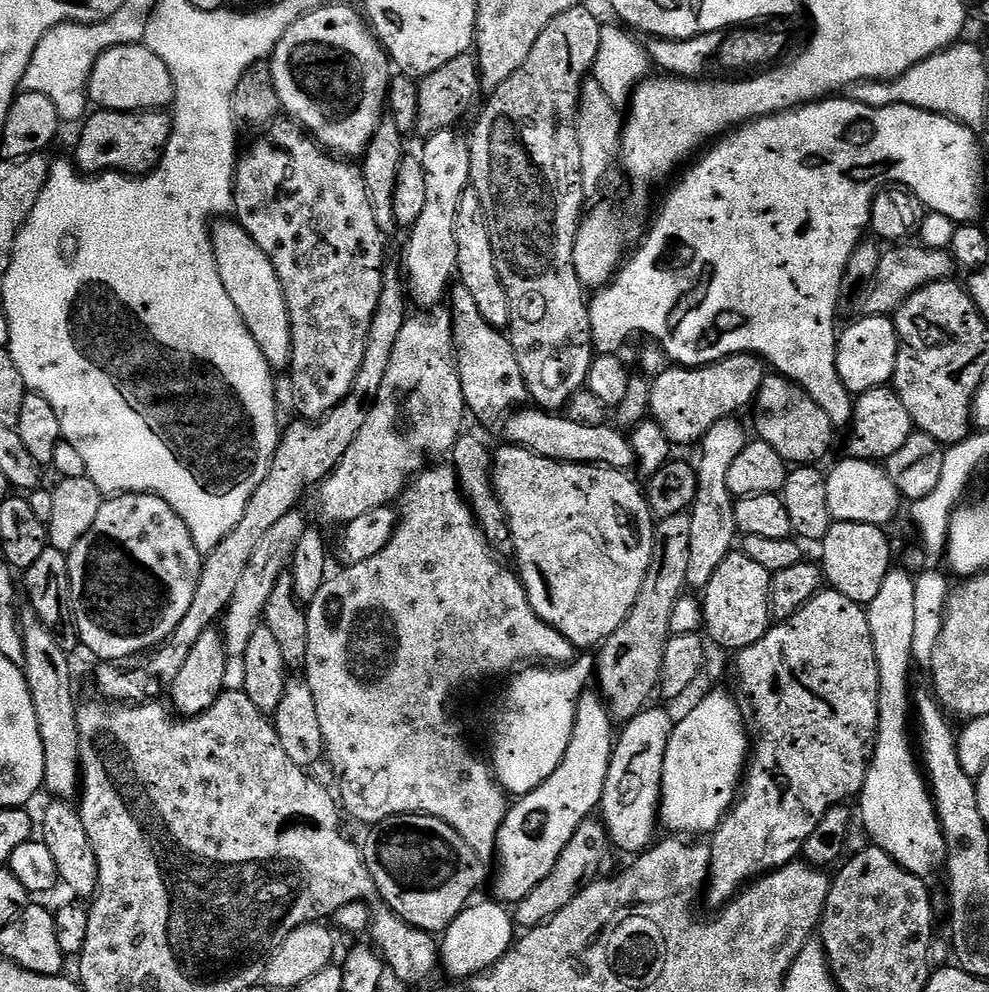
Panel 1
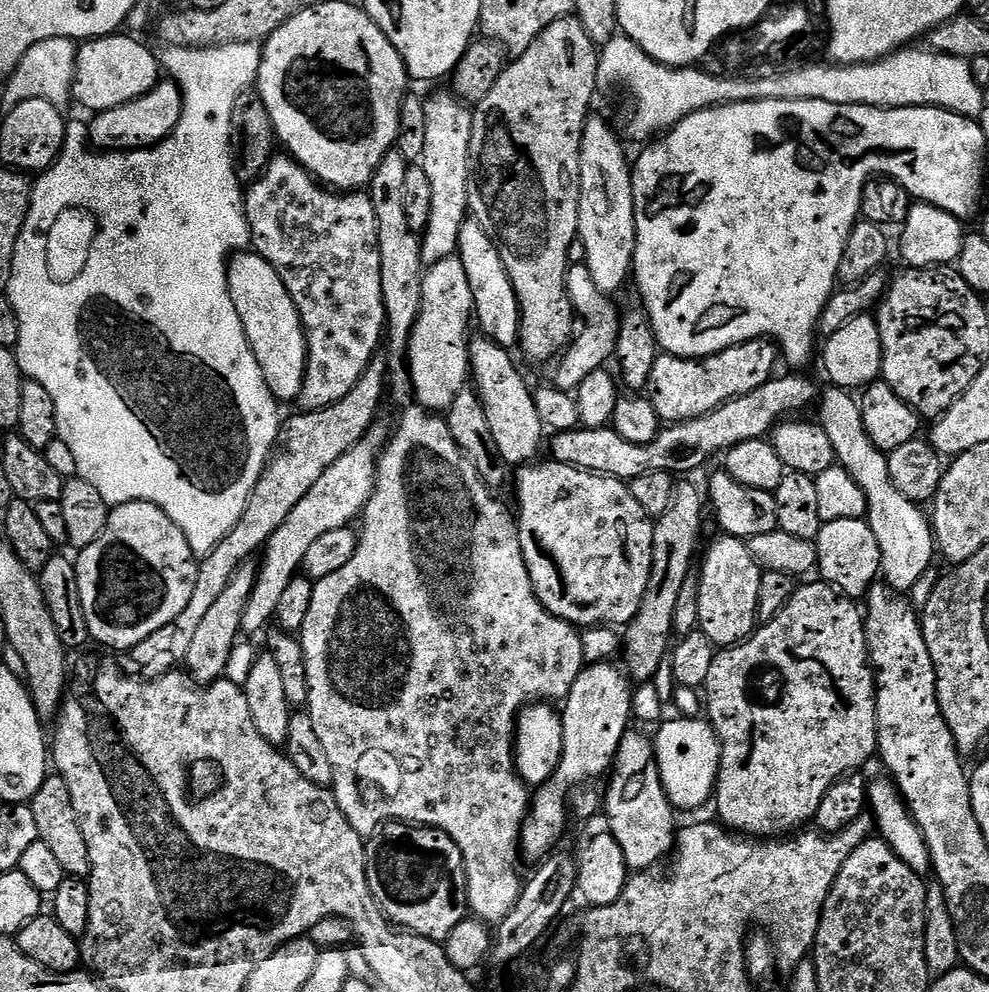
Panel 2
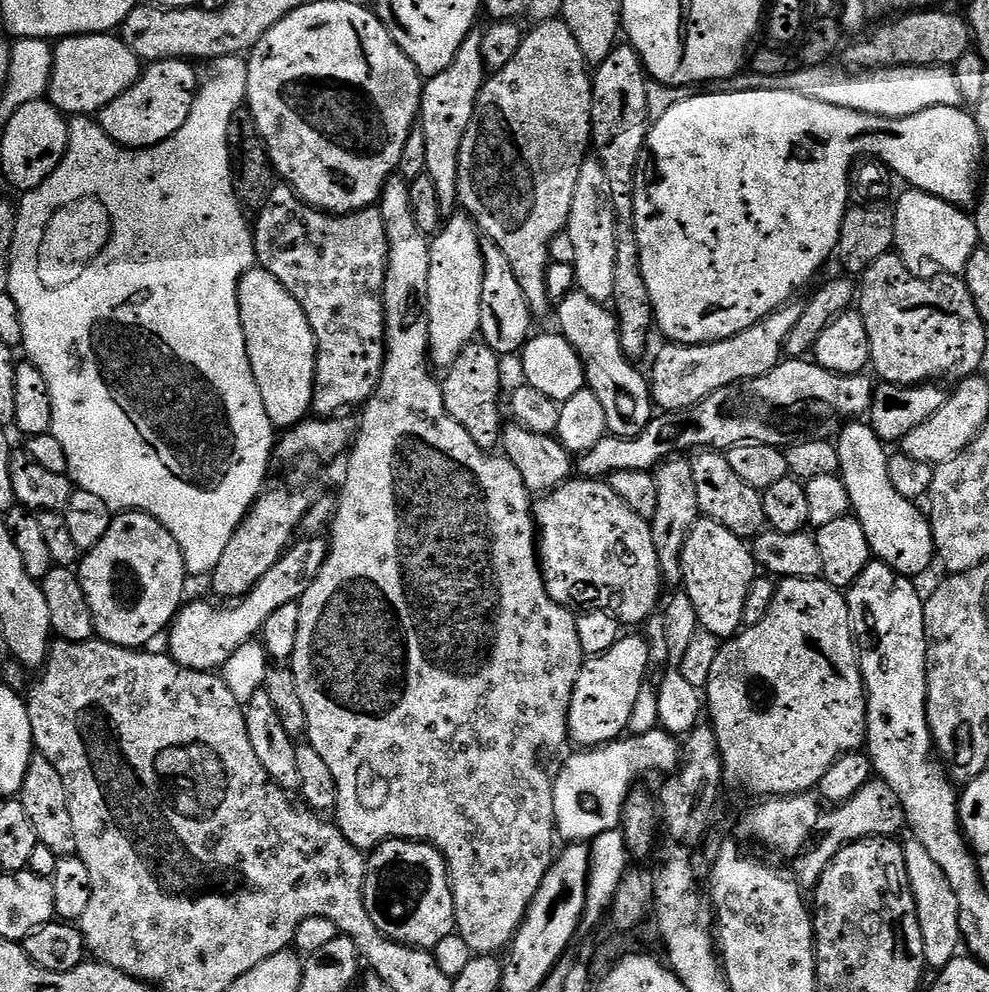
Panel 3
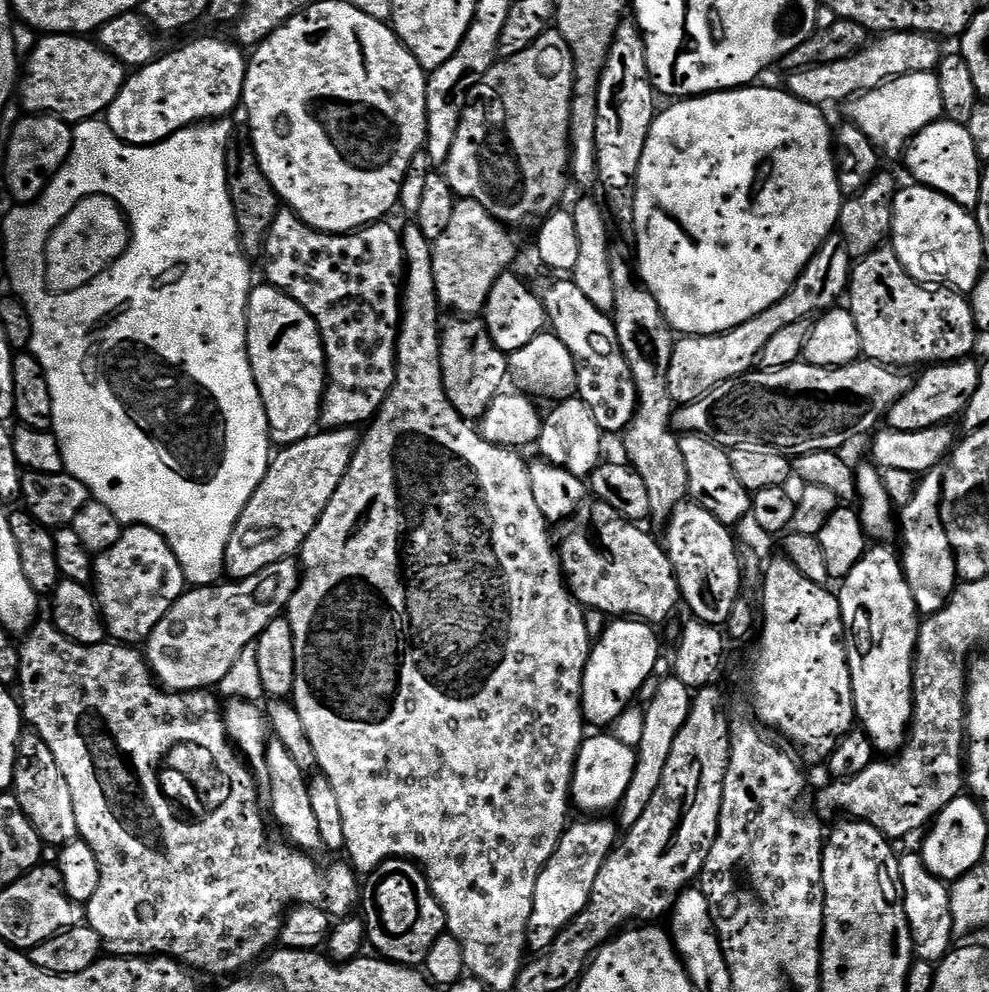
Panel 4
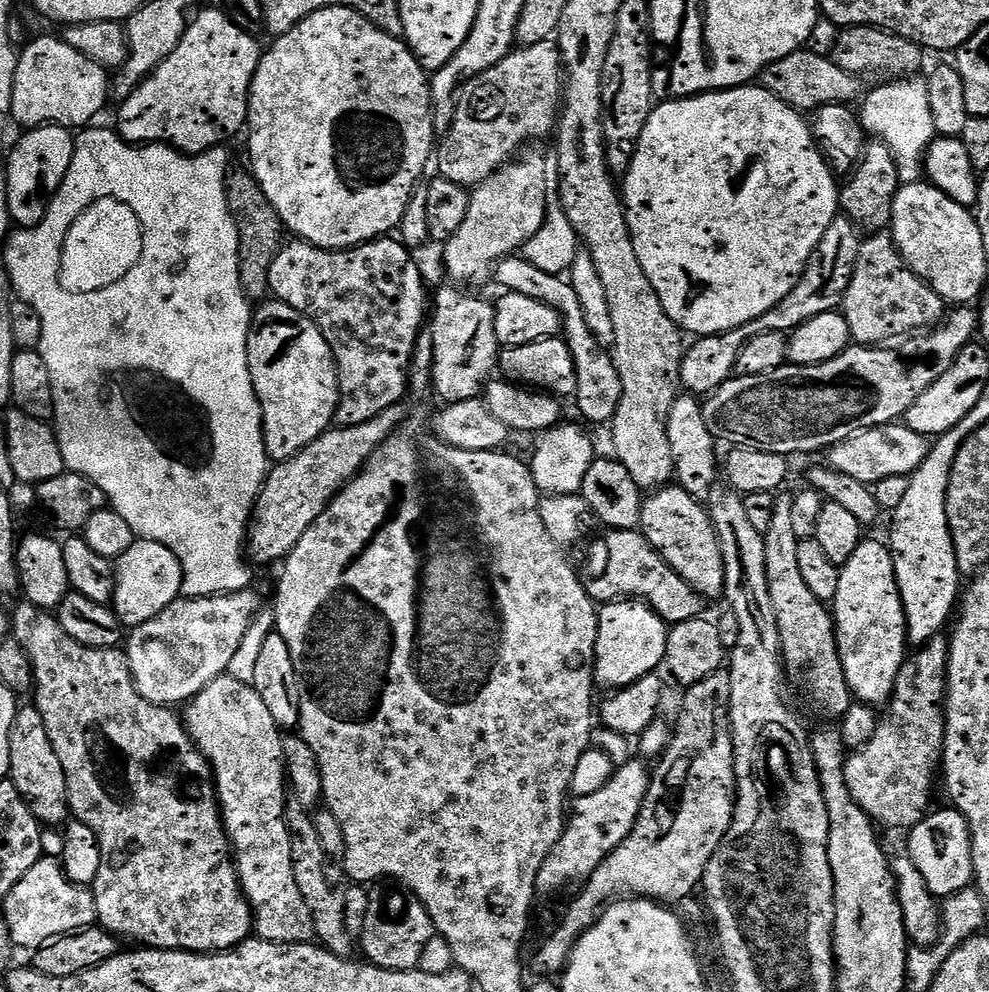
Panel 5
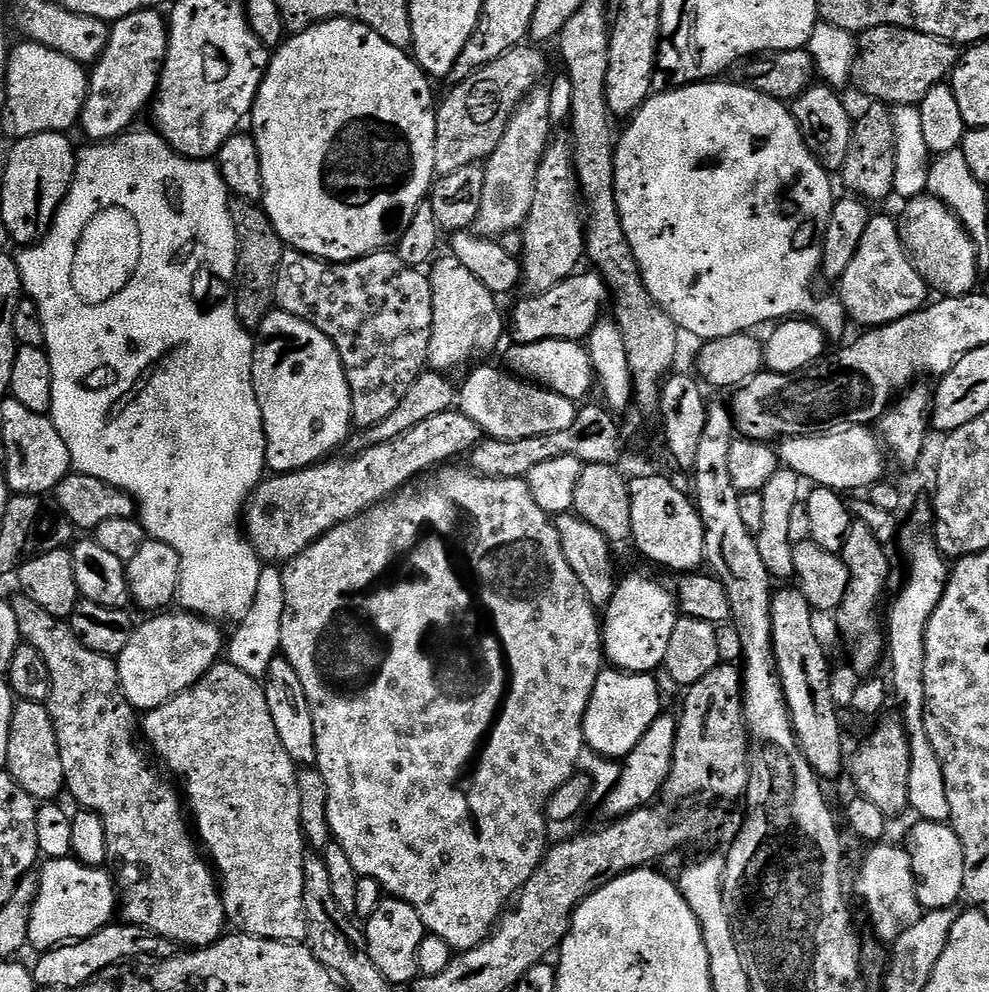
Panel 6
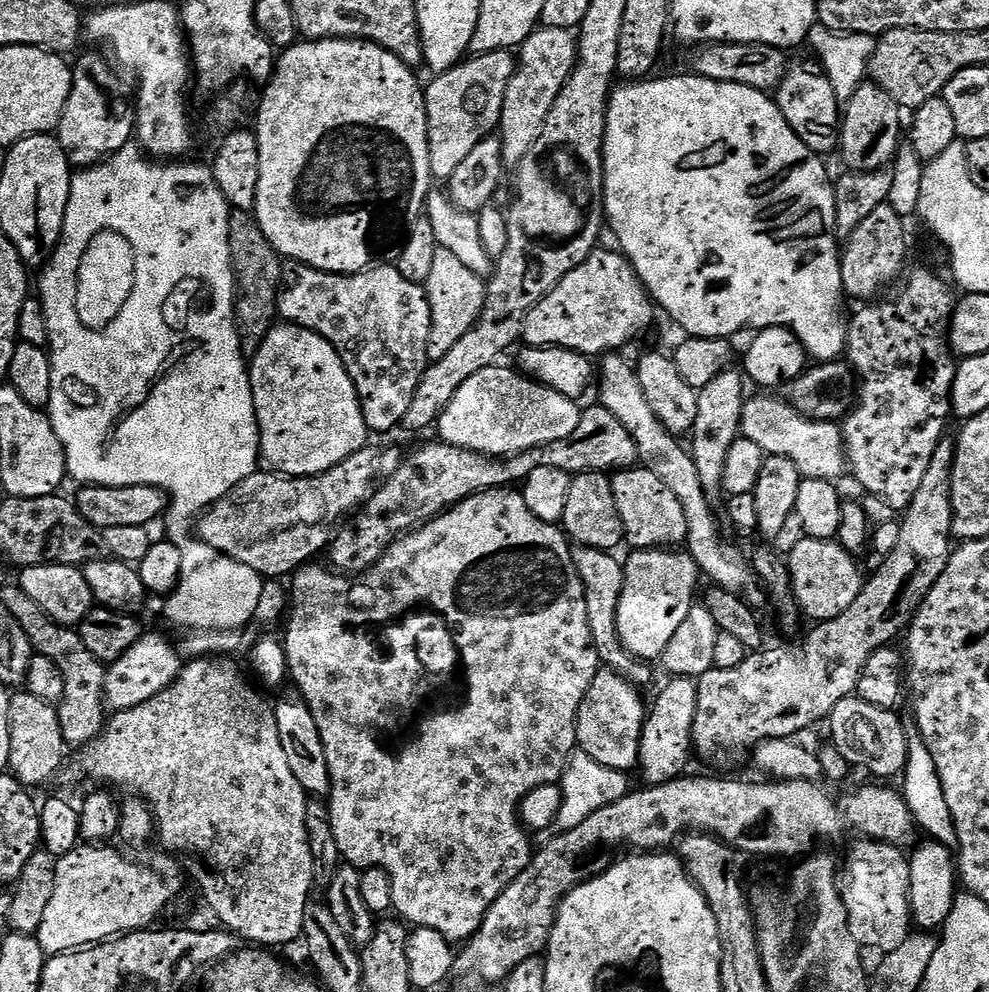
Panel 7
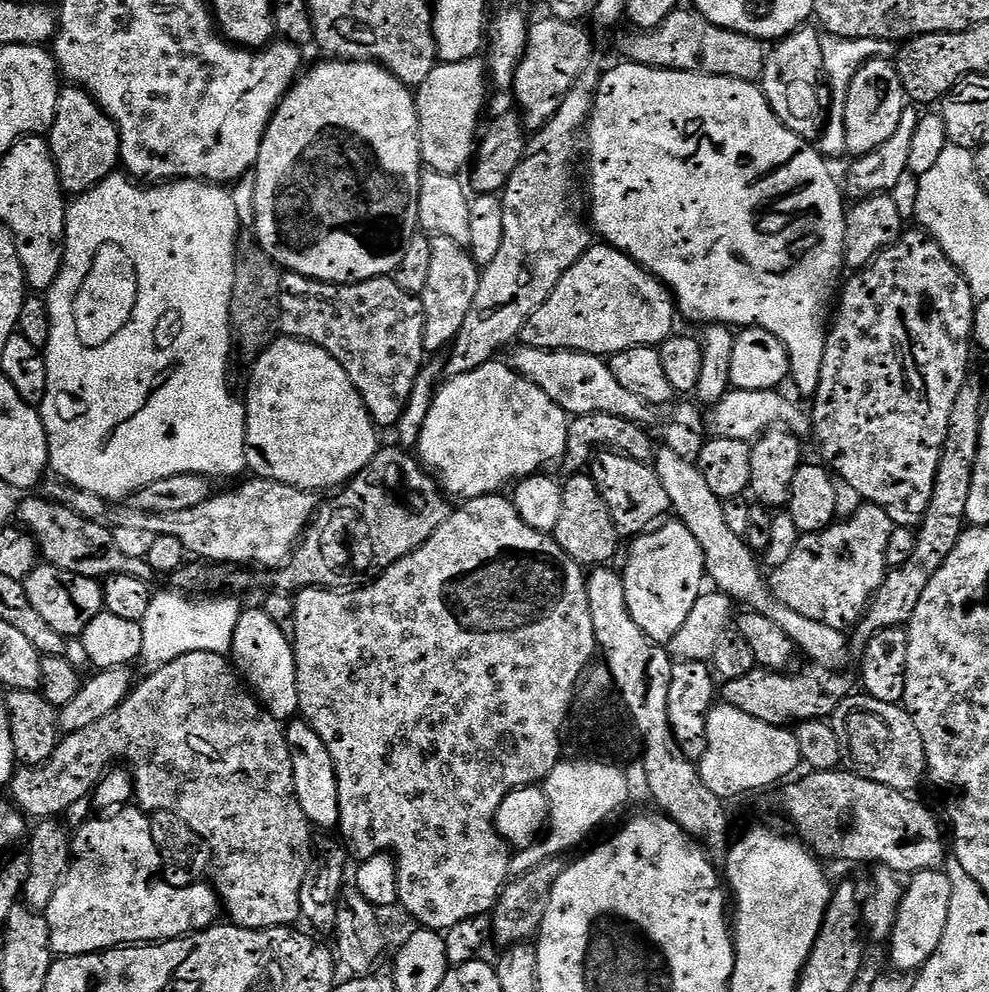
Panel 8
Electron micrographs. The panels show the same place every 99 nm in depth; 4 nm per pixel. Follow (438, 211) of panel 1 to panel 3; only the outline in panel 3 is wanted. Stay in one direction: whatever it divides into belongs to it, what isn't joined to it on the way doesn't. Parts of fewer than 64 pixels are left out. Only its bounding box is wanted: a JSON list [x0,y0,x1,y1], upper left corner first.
[418,30,486,214]

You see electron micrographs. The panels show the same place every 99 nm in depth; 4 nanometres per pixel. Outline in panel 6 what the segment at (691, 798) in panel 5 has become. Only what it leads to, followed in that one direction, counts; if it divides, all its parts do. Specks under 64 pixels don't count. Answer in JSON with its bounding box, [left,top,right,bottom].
[663,662,748,800]

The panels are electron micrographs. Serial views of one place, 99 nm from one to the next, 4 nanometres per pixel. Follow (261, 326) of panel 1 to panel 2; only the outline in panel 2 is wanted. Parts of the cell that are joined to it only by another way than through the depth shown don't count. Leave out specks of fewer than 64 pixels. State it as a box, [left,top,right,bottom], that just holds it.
[228,250,308,402]

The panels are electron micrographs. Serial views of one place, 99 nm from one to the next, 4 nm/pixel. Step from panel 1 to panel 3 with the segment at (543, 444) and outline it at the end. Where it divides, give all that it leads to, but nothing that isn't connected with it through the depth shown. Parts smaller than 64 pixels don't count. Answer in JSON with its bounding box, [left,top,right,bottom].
[578,358,874,478]

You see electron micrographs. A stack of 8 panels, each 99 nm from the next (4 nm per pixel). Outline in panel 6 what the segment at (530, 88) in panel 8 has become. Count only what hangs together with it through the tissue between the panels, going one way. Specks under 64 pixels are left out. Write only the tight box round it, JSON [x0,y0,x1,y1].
[475,86,552,238]

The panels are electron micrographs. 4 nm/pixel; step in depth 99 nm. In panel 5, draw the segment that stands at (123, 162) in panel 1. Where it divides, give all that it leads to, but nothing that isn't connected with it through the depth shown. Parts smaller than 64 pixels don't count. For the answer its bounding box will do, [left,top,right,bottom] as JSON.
[115,7,262,154]

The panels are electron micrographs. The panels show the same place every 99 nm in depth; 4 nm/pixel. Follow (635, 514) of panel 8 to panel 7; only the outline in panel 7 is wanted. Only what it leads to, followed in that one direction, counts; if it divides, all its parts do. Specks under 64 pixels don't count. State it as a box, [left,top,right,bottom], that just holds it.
[611,466,688,549]

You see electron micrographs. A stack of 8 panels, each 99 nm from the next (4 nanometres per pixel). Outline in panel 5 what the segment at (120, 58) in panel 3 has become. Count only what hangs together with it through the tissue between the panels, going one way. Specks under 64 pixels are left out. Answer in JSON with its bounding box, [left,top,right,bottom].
[11,35,110,130]

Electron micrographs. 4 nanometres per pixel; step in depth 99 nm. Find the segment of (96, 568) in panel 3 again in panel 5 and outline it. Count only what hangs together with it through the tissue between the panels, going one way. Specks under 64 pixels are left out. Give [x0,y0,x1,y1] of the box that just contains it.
[111,539,184,630]

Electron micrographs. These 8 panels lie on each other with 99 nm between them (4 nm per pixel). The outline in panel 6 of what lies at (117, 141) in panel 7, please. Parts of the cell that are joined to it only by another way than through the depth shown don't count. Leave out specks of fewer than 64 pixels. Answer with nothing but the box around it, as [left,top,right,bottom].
[78,8,169,142]

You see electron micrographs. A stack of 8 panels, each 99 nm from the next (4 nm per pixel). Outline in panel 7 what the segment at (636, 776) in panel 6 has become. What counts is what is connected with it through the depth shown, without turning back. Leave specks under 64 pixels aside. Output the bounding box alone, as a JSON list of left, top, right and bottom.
[639,676,698,785]

